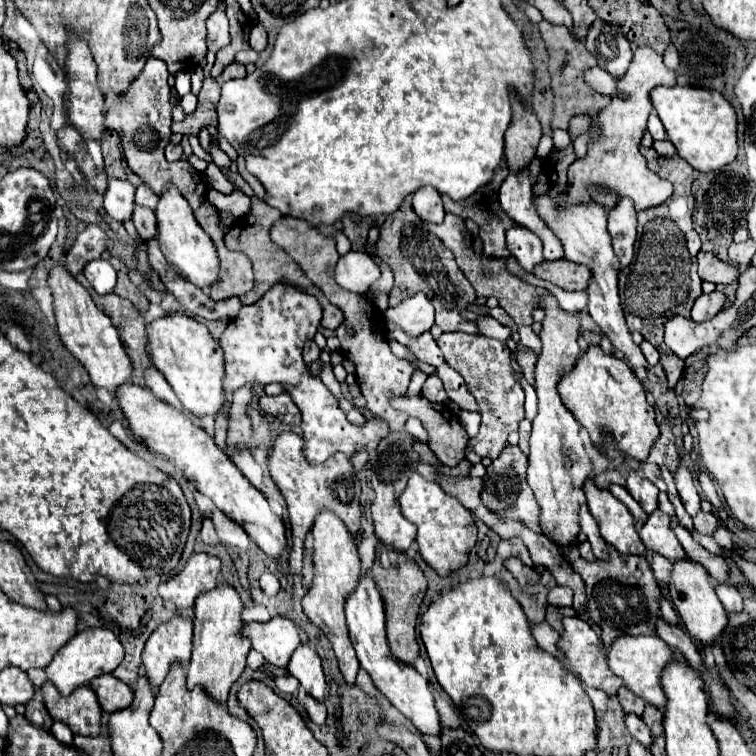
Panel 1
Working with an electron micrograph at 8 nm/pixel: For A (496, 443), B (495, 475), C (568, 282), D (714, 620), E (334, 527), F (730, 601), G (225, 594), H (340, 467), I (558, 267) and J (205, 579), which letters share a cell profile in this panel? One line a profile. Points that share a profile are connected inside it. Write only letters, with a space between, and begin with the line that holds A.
A
B
C I
D
E
F
G
H
J

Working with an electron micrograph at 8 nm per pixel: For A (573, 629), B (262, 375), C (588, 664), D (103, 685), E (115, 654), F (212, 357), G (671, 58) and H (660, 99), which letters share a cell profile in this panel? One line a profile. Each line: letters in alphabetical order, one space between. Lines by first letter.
A C
B
D
E
F
G
H

